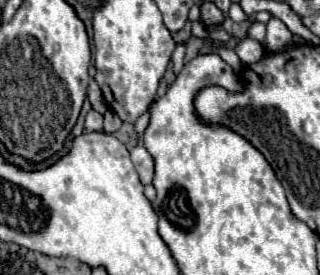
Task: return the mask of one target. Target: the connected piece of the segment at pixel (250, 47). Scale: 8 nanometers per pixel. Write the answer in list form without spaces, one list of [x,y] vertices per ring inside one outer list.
[[[243,38],[241,42],[237,42],[237,46],[235,46],[235,52],[237,52],[237,56],[241,58],[241,62],[243,64],[253,64],[253,62],[257,62],[261,56],[263,56],[263,44],[259,42],[259,40],[255,40],[255,38]]]

